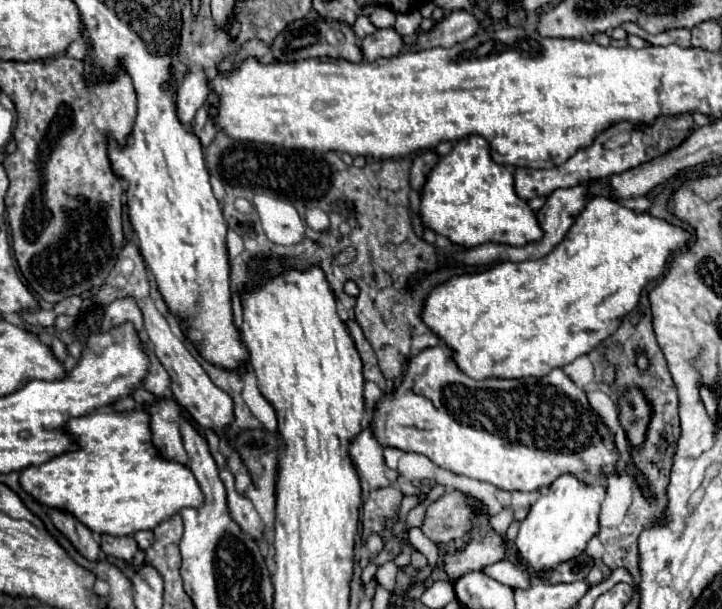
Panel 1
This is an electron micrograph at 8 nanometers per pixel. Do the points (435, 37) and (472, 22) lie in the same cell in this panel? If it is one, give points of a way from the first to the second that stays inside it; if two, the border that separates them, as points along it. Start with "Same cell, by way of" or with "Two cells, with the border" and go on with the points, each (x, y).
Same cell, by way of (457, 19)

